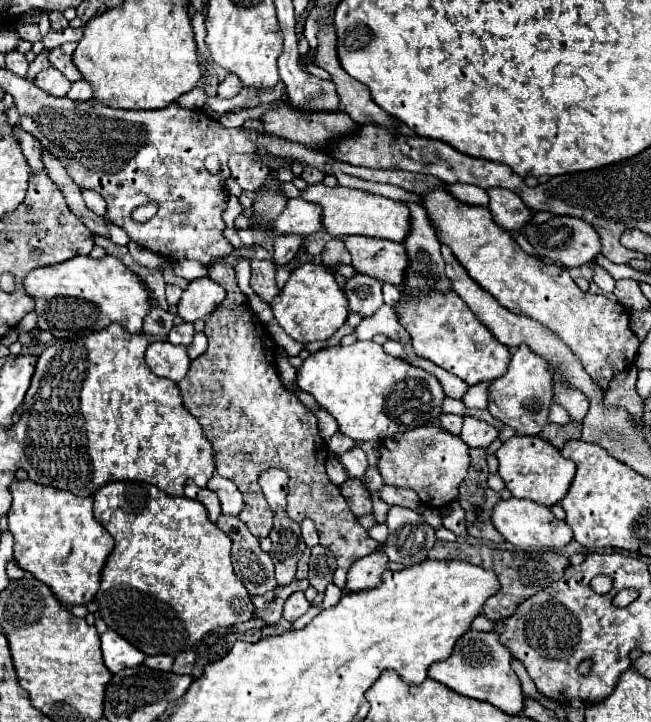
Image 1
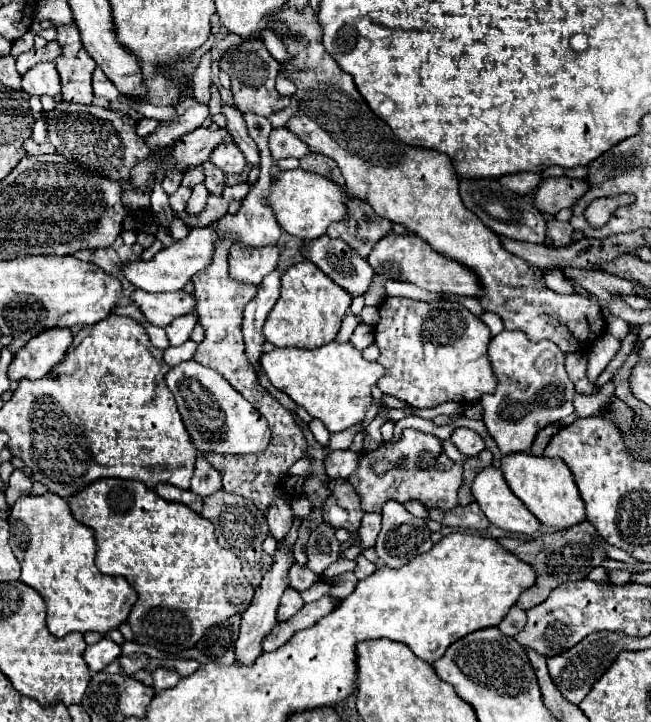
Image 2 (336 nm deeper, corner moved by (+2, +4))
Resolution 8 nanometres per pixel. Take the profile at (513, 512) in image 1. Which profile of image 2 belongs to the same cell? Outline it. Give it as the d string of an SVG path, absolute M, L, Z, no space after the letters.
M484 467L472 483L472 495L488 521L504 531L532 535L540 529L540 521L522 505L504 481L502 469Z

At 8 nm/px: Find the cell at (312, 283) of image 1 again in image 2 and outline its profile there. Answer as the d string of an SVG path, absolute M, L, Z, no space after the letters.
M304 259L282 275L282 293L264 323L264 337L276 347L318 349L334 341L350 303L352 297L348 291L342 291L342 287L338 287L330 277L322 275L314 263Z

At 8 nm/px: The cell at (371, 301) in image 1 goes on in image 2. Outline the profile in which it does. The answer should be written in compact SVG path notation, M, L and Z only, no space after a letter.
M322 235L322 239L306 241L300 251L352 297L364 295L374 279L374 271L368 261L346 247L342 239L330 239L328 235Z

